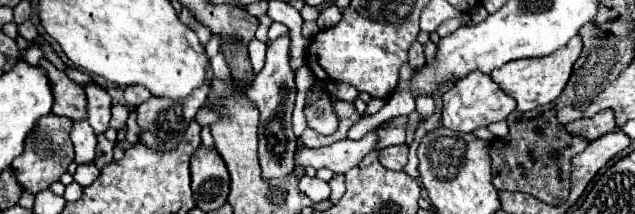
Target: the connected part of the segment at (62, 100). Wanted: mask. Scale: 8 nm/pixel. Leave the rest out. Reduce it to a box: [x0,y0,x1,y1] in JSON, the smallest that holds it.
[40,58,86,120]

